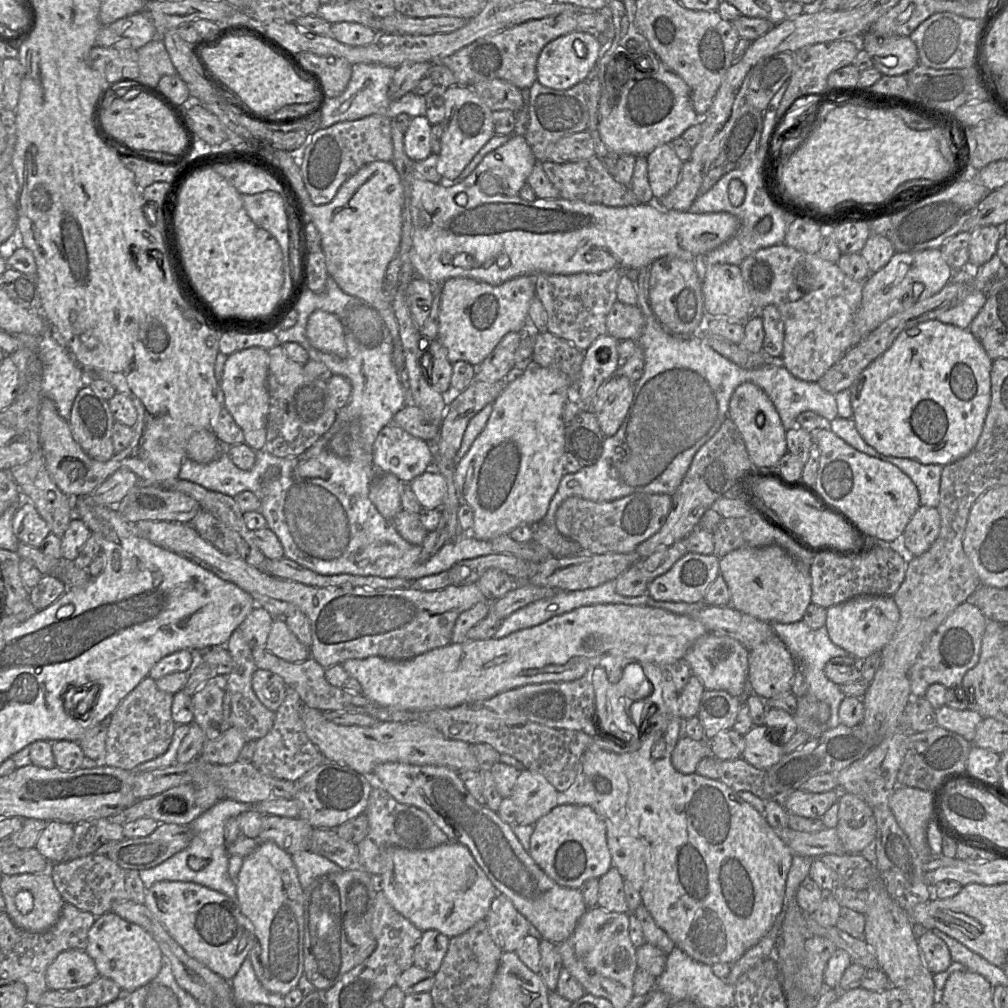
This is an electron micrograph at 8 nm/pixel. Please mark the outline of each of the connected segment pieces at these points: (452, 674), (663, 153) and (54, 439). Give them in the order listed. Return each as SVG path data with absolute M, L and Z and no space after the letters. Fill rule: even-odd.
M596 604L554 616L542 624L513 632L501 639L450 643L407 660L379 656L349 659L341 666L360 683L362 695L379 704L397 709L433 710L485 700L523 685L572 681L596 667L605 669L610 682L617 682L627 664L651 662L669 667L683 660L691 645L706 633L704 626L690 615L678 615L642 605Z
M671 144L656 147L646 158L649 184L657 201L675 187L684 162L678 158Z
M49 398L42 399L39 425L40 444L47 470L53 482L66 495L70 497L87 496L122 468L123 459L114 457L106 462L100 462L89 457L74 439L68 421L59 415L55 403Z

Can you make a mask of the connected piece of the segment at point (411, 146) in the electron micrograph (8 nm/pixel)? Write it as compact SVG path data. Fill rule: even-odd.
M426 116L412 118L404 134L404 148L408 157L414 162L424 160L432 154L431 129L432 124Z

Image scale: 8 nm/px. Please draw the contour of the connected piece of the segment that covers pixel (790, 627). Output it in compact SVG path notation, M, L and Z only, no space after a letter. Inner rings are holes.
M803 619L789 624L777 622L769 624L785 644L796 664L796 670L801 672L807 683L807 692L804 696L797 697L797 709L792 715L798 730L804 731L810 738L815 738L823 732L837 727L840 724L838 710L845 695L838 684L826 677L824 668L830 659L850 654L830 640L825 626L811 629Z

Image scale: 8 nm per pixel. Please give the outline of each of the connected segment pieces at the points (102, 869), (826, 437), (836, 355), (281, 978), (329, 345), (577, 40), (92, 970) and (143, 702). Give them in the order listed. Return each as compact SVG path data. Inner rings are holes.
M87 855L69 861L51 864L49 873L55 887L66 903L96 917L111 911L116 901L129 900L125 888L126 870L104 855Z
M829 429L809 433L813 435L813 441L820 453L816 481L813 485L820 497L826 503L840 509L865 538L873 538L877 543L888 545L899 544L908 522L921 505L913 481L892 463L853 448Z
M778 244L761 248L747 256L739 268L753 311L759 312L767 305L774 305L779 310L784 322L781 363L797 379L818 382L824 373L857 343L855 314L861 301L863 281L848 277L837 263L824 260L818 254L808 254L786 244Z
M259 842L255 850L243 858L236 882L238 906L254 927L254 942L248 957L255 974L267 991L284 996L297 987L304 973L304 889L292 856L273 842Z
M315 310L310 314L306 325L306 336L316 349L339 358L347 355L345 326L334 314Z
M574 31L549 42L541 51L536 65L537 81L549 88L566 90L584 81L601 56L597 37L586 32Z
M66 950L48 965L45 980L49 990L73 990L98 976L95 962L85 950Z
M151 677L144 678L112 714L102 764L132 771L136 766L164 754L176 726L171 715L172 702L173 694L160 690Z

